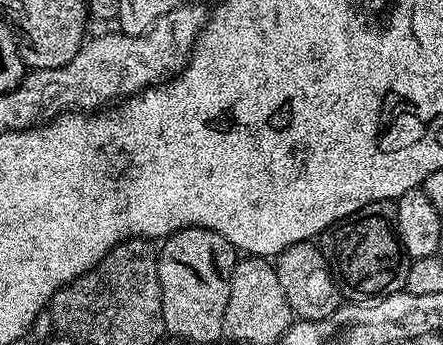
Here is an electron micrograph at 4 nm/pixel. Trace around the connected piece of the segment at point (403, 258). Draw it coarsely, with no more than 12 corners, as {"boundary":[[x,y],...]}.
{"boundary":[[372,202],[322,233],[354,298],[405,289],[395,205]]}

